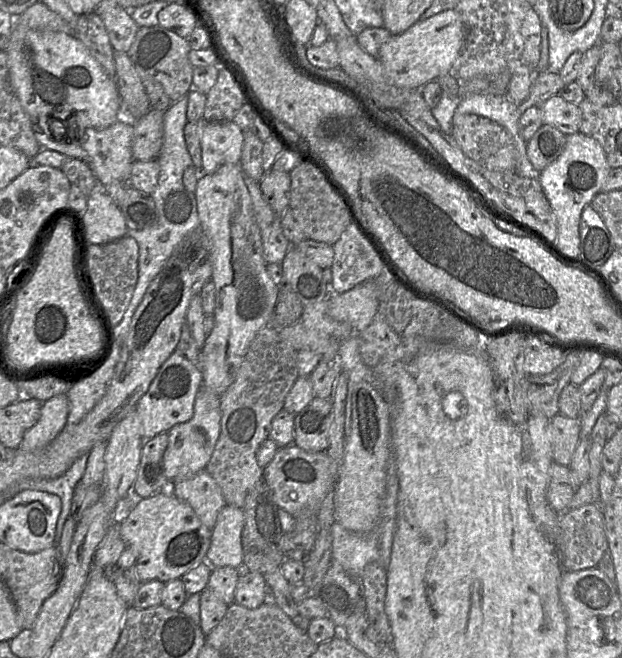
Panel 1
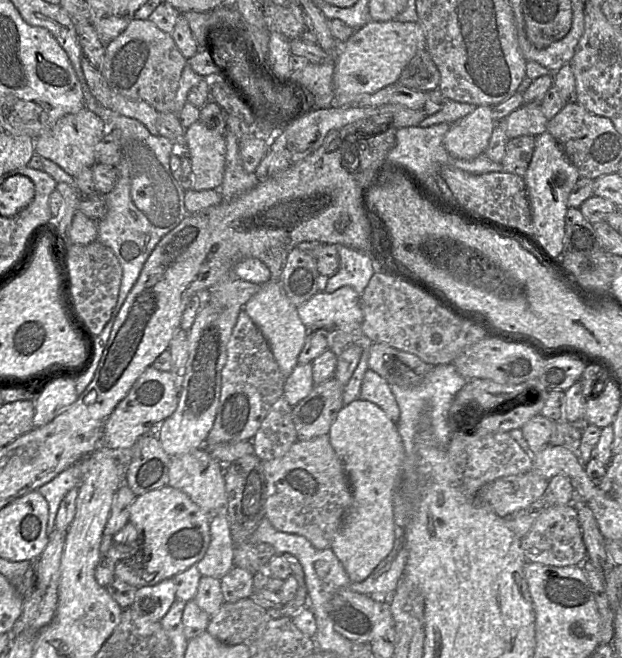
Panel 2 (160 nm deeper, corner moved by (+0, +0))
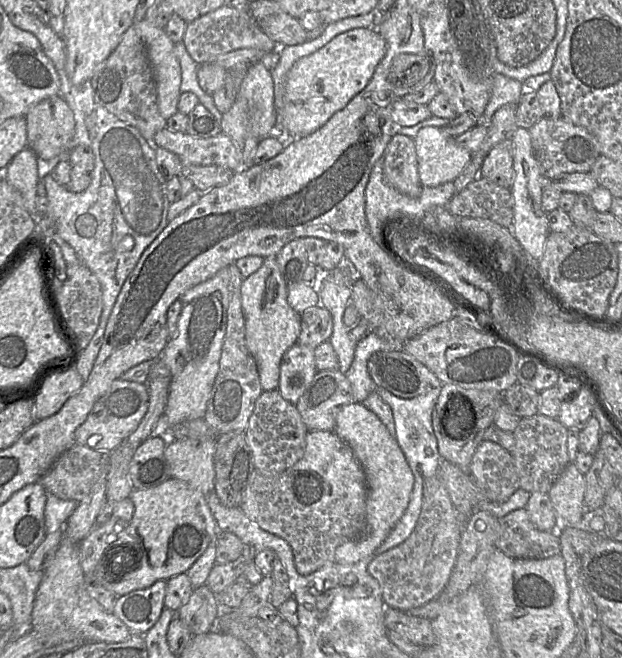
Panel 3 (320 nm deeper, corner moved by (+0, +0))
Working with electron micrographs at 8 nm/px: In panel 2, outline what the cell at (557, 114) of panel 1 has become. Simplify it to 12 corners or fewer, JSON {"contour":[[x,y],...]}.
{"contour":[[539,104],[524,105],[497,121],[509,139],[547,131]]}

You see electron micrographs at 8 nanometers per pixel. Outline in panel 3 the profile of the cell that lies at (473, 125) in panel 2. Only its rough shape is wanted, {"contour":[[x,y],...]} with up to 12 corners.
{"contour":[[441,127],[413,139],[423,187],[453,181],[472,160]]}

